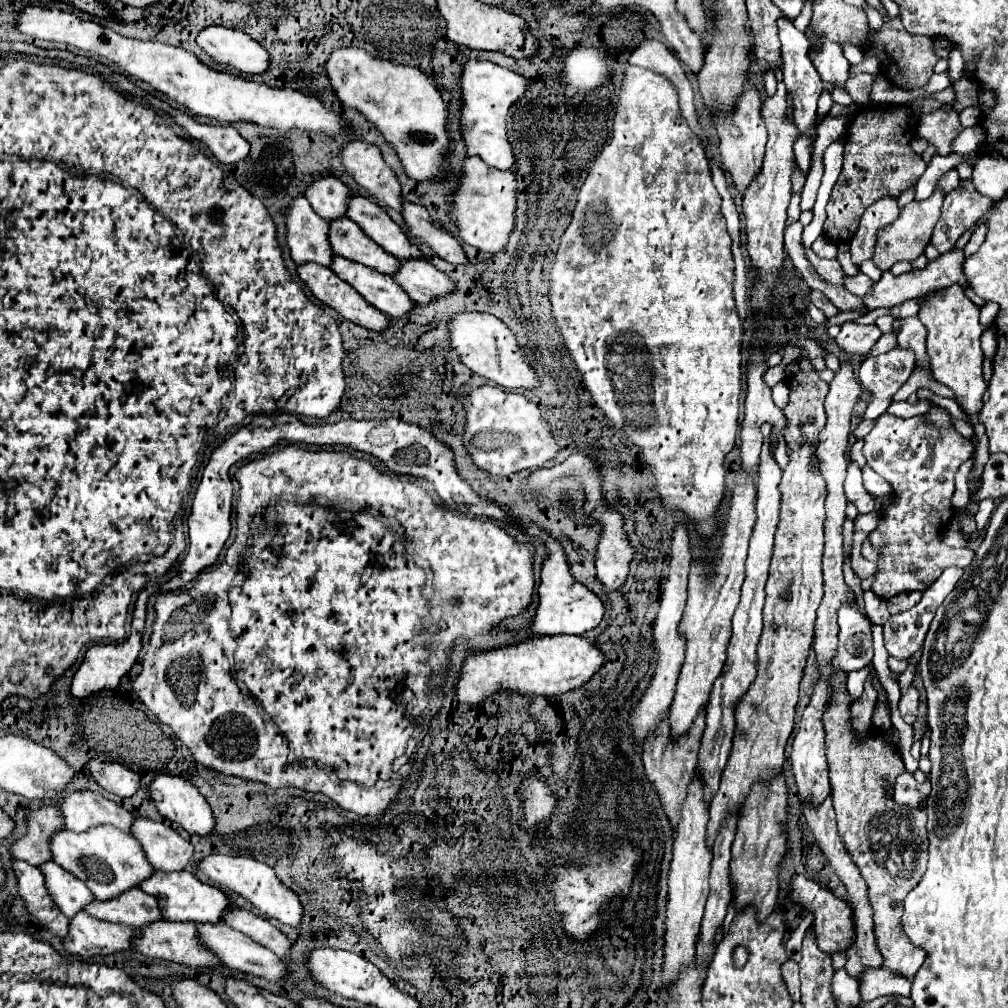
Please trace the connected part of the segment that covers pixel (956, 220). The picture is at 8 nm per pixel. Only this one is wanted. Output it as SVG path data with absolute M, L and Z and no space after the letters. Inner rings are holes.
M962 181L958 190L953 190L944 198L942 216L932 234L932 246L938 248L938 252L952 250L962 232L974 228L992 204L994 200L978 194L971 181Z

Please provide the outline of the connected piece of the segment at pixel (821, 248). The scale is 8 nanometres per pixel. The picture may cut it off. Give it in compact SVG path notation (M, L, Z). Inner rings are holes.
M820 236L814 244L812 244L812 250L820 256L820 258L836 258L838 256L838 246L834 242L830 242L828 238Z

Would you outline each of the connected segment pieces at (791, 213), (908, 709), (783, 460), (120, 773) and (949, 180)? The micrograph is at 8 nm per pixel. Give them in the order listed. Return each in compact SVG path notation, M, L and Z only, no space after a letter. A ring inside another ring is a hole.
M792 194L792 200L790 200L790 206L788 206L787 214L787 226L790 225L792 222L799 220L800 217L800 194Z
M914 686L908 688L908 692L900 698L900 714L908 724L914 724L916 712L918 712L918 690Z
M784 428L778 434L778 446L774 453L774 458L777 461L779 467L784 470L789 463L789 456L787 454L787 446L784 440Z
M88 760L86 768L94 776L94 780L108 792L114 792L120 798L128 798L138 790L140 774L126 768L118 762L102 762L102 760Z
M950 170L948 174L944 174L944 176L940 178L940 182L938 182L938 186L944 188L946 192L950 192L952 188L956 188L958 184L960 184L960 178L958 178L958 172L956 172L956 170Z

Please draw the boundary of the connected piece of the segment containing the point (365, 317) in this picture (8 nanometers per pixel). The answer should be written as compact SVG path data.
M298 264L298 276L320 302L334 308L346 320L378 332L388 326L388 318L372 304L366 304L366 300L330 268L322 268L322 264Z

